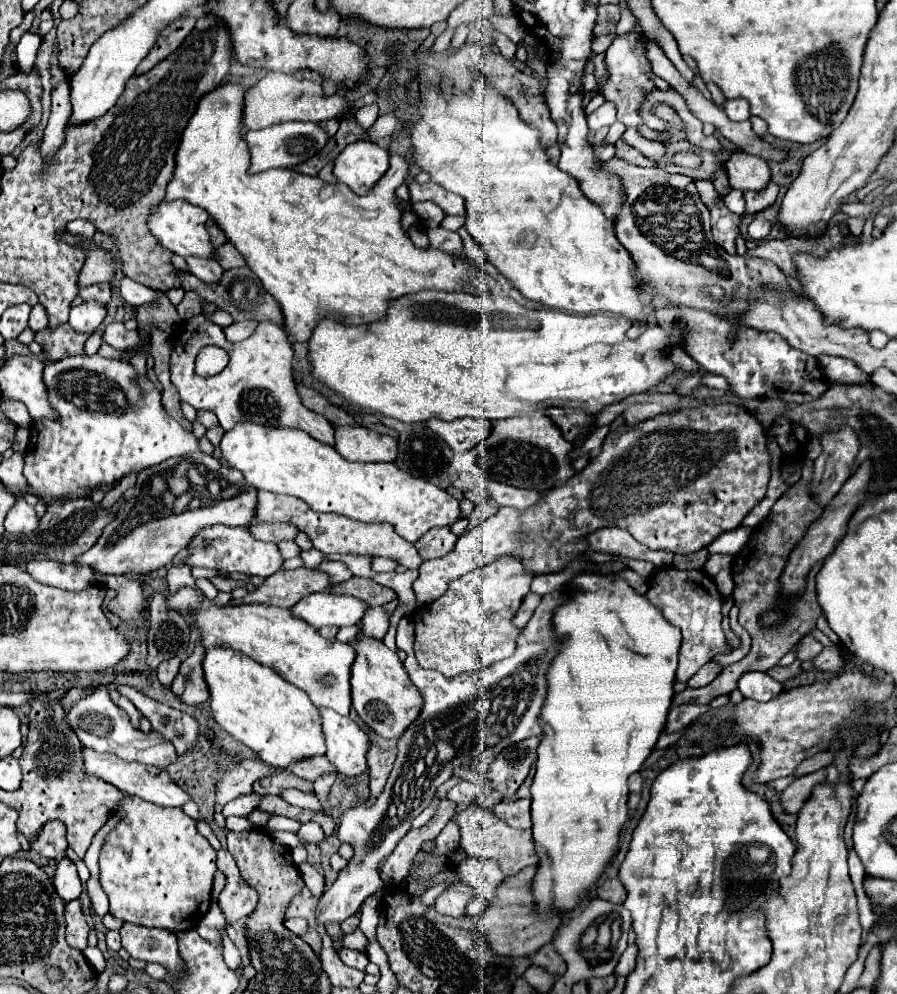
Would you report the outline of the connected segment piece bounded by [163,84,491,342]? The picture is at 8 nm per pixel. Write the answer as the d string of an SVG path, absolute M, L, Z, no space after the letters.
M223 84L217 90L205 94L195 114L191 116L189 126L183 132L177 156L175 156L175 174L167 186L165 202L187 200L195 206L201 206L217 222L217 226L227 234L229 242L247 258L247 266L259 276L267 292L271 292L281 304L285 316L285 332L291 342L307 342L311 332L323 318L339 320L347 326L373 324L385 318L389 302L421 290L443 290L443 292L467 292L477 296L489 296L491 286L487 274L459 256L447 254L435 248L417 248L409 240L407 232L401 226L401 208L395 196L395 190L407 178L409 162L403 158L403 152L409 148L409 138L399 132L391 142L391 160L389 170L383 178L365 194L357 196L347 186L325 184L319 178L299 174L295 170L269 170L263 174L247 174L249 168L249 150L243 140L243 110L245 88L239 84Z

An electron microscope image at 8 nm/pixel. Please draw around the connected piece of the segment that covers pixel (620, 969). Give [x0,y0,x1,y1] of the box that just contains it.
[615,944,637,976]

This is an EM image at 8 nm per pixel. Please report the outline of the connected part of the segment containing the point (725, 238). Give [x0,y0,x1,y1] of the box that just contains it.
[711,202,741,254]

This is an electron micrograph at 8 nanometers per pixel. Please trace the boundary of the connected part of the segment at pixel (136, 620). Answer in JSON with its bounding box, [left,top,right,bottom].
[105,576,145,628]

